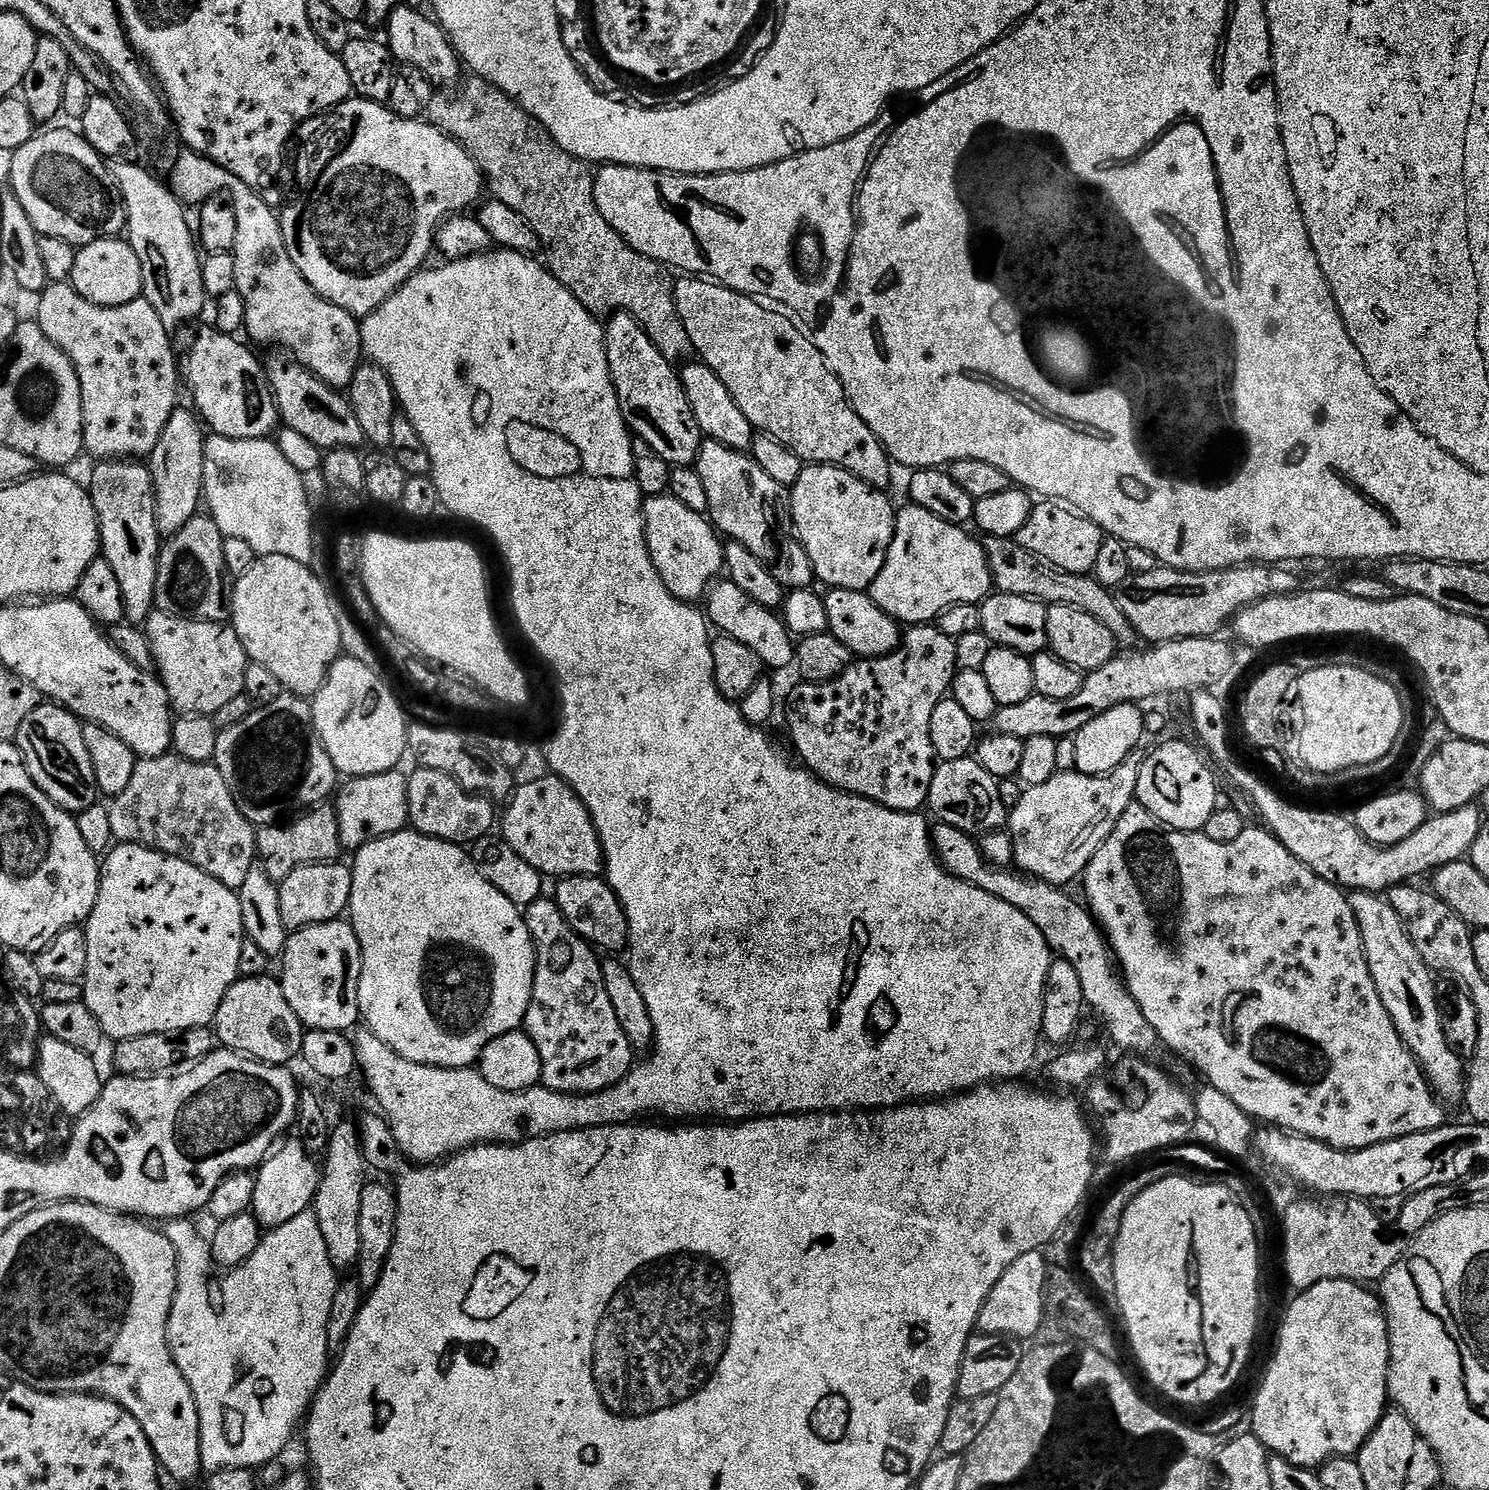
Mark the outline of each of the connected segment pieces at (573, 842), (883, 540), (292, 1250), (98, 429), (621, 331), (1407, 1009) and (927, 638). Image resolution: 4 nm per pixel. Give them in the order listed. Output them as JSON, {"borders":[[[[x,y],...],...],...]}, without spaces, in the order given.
{"borders":[[[[550,774],[528,786],[517,787],[514,795],[507,801],[506,807],[508,809],[502,812],[502,824],[504,820],[502,839],[525,862],[530,862],[530,866],[534,866],[534,870],[538,870],[541,876],[563,878],[565,876],[598,876],[603,873],[604,851],[594,822],[586,806],[578,798],[578,794],[574,794],[574,790],[565,780],[559,780],[558,777]]],[[[809,463],[798,478],[798,482],[790,489],[790,507],[792,510],[792,527],[804,544],[808,557],[812,562],[815,579],[828,584],[829,589],[841,588],[862,592],[871,589],[874,578],[882,570],[896,534],[897,509],[892,508],[885,493],[873,488],[862,478],[845,468],[833,464]]],[[[309,1210],[298,1214],[298,1218],[290,1218],[286,1226],[273,1228],[261,1239],[258,1250],[238,1268],[231,1269],[228,1276],[219,1284],[212,1280],[212,1246],[207,1239],[200,1237],[198,1229],[192,1225],[193,1221],[181,1218],[171,1221],[166,1231],[170,1242],[176,1251],[176,1293],[168,1319],[168,1345],[172,1351],[174,1362],[178,1370],[182,1370],[182,1378],[190,1386],[194,1394],[194,1402],[198,1406],[200,1415],[200,1463],[209,1473],[217,1472],[223,1468],[250,1468],[259,1469],[261,1466],[275,1461],[276,1455],[287,1446],[296,1432],[296,1427],[301,1427],[302,1421],[307,1417],[312,1401],[324,1384],[330,1371],[330,1353],[328,1339],[326,1338],[326,1322],[330,1322],[330,1306],[334,1306],[334,1294],[338,1283],[338,1273],[330,1262],[330,1254],[326,1254],[326,1238],[322,1238],[322,1226],[318,1226],[315,1211]]],[[[49,283],[43,292],[39,293],[38,300],[40,305],[36,308],[34,319],[39,324],[42,334],[46,334],[46,338],[50,338],[50,342],[54,342],[54,346],[58,346],[58,350],[62,350],[62,354],[66,354],[66,358],[70,358],[70,362],[76,368],[78,374],[78,382],[82,386],[82,410],[84,411],[84,452],[87,455],[97,456],[97,461],[115,460],[117,458],[148,458],[151,457],[152,451],[158,446],[158,440],[162,438],[162,432],[166,430],[166,424],[170,422],[170,416],[174,414],[178,407],[176,399],[180,396],[180,388],[182,392],[182,368],[178,363],[178,352],[172,349],[172,340],[170,330],[162,322],[162,318],[158,318],[158,310],[154,310],[154,306],[150,306],[150,302],[146,299],[138,299],[134,302],[126,302],[126,306],[114,306],[107,308],[106,306],[94,306],[94,302],[86,302],[86,298],[82,298],[82,294],[78,294],[78,290],[74,290],[71,283],[62,284]]],[[[613,312],[604,330],[606,358],[610,362],[610,374],[614,382],[614,390],[618,394],[618,406],[624,415],[629,429],[639,439],[648,443],[651,448],[667,462],[669,466],[695,465],[700,445],[706,437],[700,431],[698,418],[694,418],[694,410],[690,410],[690,402],[686,398],[686,390],[680,381],[680,373],[670,361],[650,342],[646,330],[629,312]]],[[[1352,892],[1348,896],[1350,910],[1354,910],[1354,918],[1358,922],[1358,930],[1362,934],[1362,946],[1366,950],[1366,962],[1370,966],[1370,974],[1374,978],[1374,986],[1378,990],[1378,998],[1382,998],[1382,1006],[1386,1006],[1386,1014],[1394,1022],[1394,1030],[1402,1038],[1402,1042],[1412,1053],[1412,1057],[1420,1063],[1420,1069],[1428,1079],[1433,1093],[1445,1105],[1460,1104],[1464,1099],[1464,1085],[1466,1083],[1465,1061],[1446,1042],[1444,1027],[1440,1021],[1441,997],[1436,997],[1436,984],[1432,981],[1433,969],[1426,966],[1422,954],[1414,946],[1410,934],[1404,929],[1404,923],[1399,914],[1390,906],[1390,902],[1383,895],[1375,892]]],[[[912,626],[903,633],[902,643],[893,655],[871,662],[854,662],[841,676],[825,684],[797,683],[797,688],[788,696],[788,736],[792,739],[797,754],[801,756],[799,759],[802,761],[803,767],[807,768],[813,776],[817,776],[819,780],[840,792],[849,792],[852,796],[861,796],[895,812],[920,812],[927,805],[930,782],[934,778],[938,763],[934,742],[930,742],[930,717],[934,715],[934,706],[938,706],[938,702],[942,702],[949,695],[952,680],[957,671],[955,639],[947,636],[937,626]]]]}

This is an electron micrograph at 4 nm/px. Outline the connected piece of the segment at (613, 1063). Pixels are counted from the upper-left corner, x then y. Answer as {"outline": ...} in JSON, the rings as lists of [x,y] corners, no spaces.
{"outline":[[[541,898],[536,900],[533,904],[529,904],[523,909],[523,914],[524,921],[530,930],[532,941],[536,947],[536,977],[534,978],[534,986],[532,987],[532,1001],[528,1007],[527,1014],[524,1015],[522,1028],[523,1031],[528,1033],[529,1038],[536,1043],[538,1054],[542,1058],[540,1084],[555,1092],[565,1092],[571,1096],[588,1096],[592,1092],[605,1092],[606,1089],[615,1086],[627,1072],[632,1071],[634,1067],[634,1059],[632,1060],[634,1049],[631,1042],[626,1038],[626,1034],[622,1034],[622,1026],[618,1026],[618,1017],[614,1014],[614,1006],[610,1006],[610,998],[606,995],[606,986],[604,985],[602,970],[600,969],[601,961],[599,959],[596,960],[597,953],[594,951],[592,945],[586,943],[566,922],[562,910],[558,910],[555,899],[548,898],[547,900],[547,898]]]}

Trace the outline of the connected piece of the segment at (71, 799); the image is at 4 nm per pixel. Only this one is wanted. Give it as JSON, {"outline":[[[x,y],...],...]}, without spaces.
{"outline":[[[51,702],[41,703],[34,714],[22,722],[14,741],[24,756],[30,778],[64,812],[79,814],[90,810],[101,799],[98,782],[94,778],[94,765],[82,738],[84,724],[73,716],[67,708]]]}

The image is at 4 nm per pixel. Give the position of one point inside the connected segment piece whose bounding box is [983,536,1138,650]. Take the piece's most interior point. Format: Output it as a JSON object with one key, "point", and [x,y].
{"point":[1015,570]}

